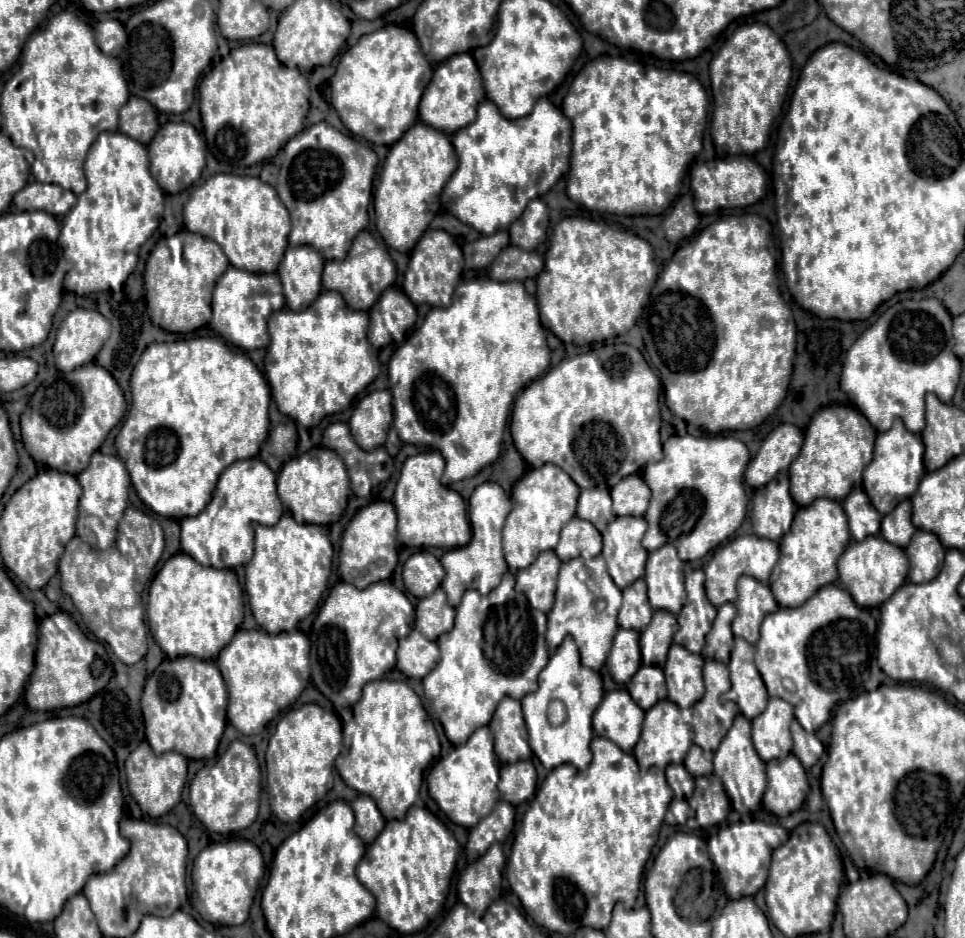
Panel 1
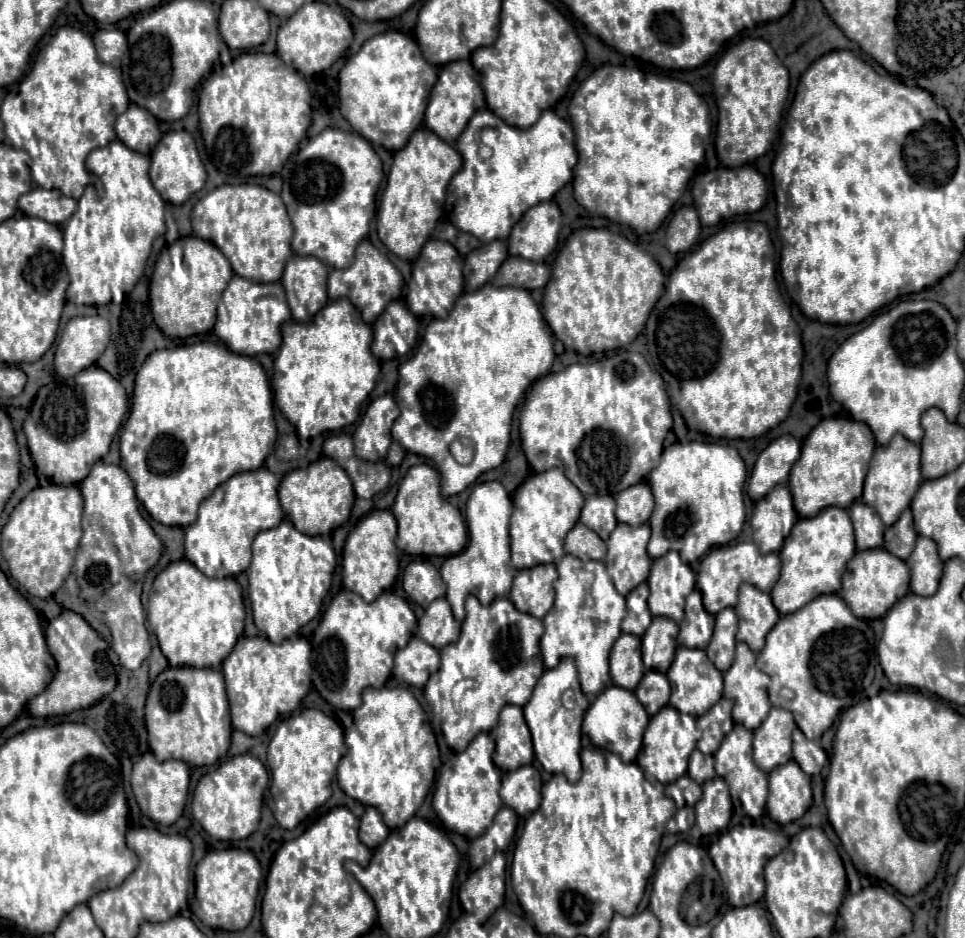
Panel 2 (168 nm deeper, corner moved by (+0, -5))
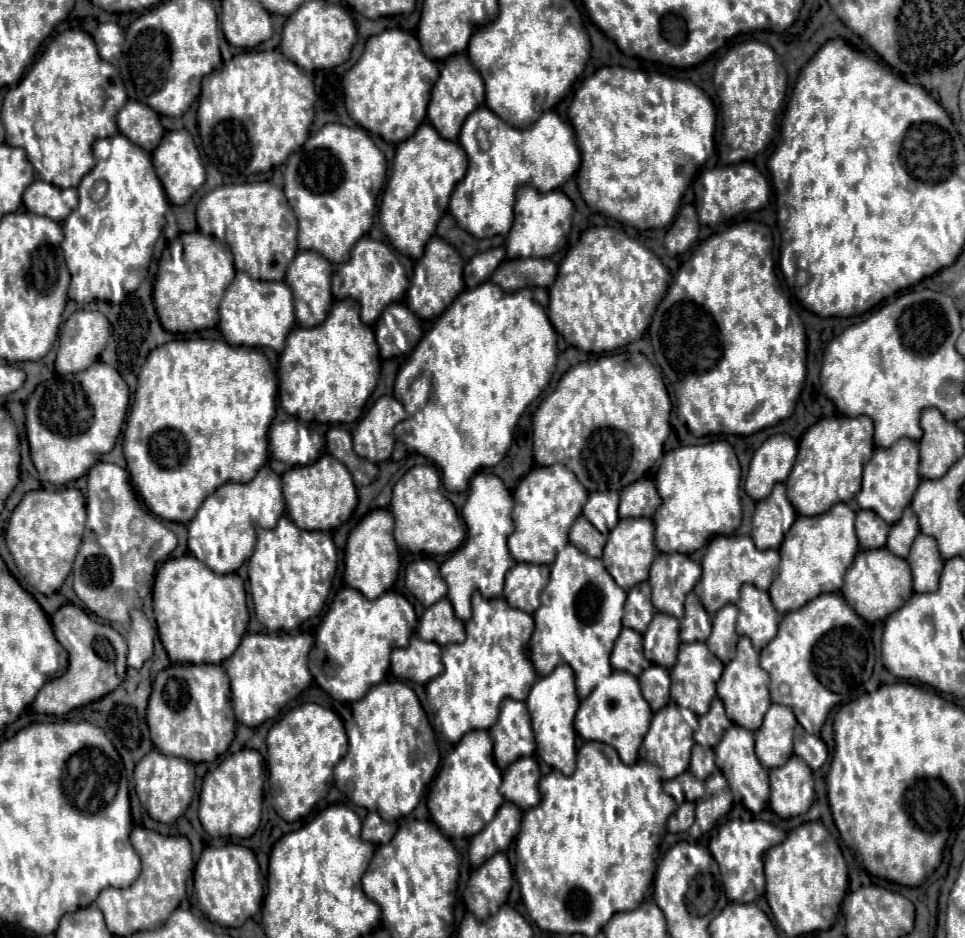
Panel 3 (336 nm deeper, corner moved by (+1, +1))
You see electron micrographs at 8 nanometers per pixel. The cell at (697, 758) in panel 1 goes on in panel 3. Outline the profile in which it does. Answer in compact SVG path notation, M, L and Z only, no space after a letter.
M695 745L695 747L693 747L693 755L691 755L691 767L689 767L689 771L691 771L699 781L705 781L711 773L717 771L715 751L713 751L711 747Z

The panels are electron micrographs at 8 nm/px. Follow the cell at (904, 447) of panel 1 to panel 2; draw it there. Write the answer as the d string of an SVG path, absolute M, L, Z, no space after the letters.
M894 435L894 439L886 447L876 447L874 457L870 459L870 467L864 479L864 503L874 507L880 515L880 519L890 525L896 523L898 515L910 507L910 501L914 493L918 491L922 483L920 473L920 445L912 443L904 435Z

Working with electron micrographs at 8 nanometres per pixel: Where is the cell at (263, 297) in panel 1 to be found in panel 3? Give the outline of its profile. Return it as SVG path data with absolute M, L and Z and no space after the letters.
M237 271L233 283L227 287L223 301L219 305L219 329L229 345L245 347L271 347L277 353L283 349L287 333L295 327L293 295L289 285L255 281L247 273Z

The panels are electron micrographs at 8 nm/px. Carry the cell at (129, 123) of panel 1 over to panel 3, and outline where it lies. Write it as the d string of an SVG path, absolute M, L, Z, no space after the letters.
M139 101L125 103L125 107L117 113L117 125L125 137L129 137L149 153L159 145L165 133L159 121L159 113Z

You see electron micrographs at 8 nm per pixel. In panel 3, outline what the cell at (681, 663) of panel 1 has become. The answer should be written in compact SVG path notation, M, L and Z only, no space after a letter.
M695 641L693 645L681 645L677 665L671 669L671 699L695 715L705 715L715 697L715 685L723 675L723 663L707 649L705 643Z

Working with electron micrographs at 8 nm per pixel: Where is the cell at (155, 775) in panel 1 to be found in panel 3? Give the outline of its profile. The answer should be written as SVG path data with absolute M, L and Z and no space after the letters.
M153 749L137 763L133 779L135 779L135 789L137 789L141 805L147 809L147 813L155 821L175 823L187 811L189 803L193 801L195 785L193 785L191 763L181 757L169 757L169 755L163 755L161 751Z

